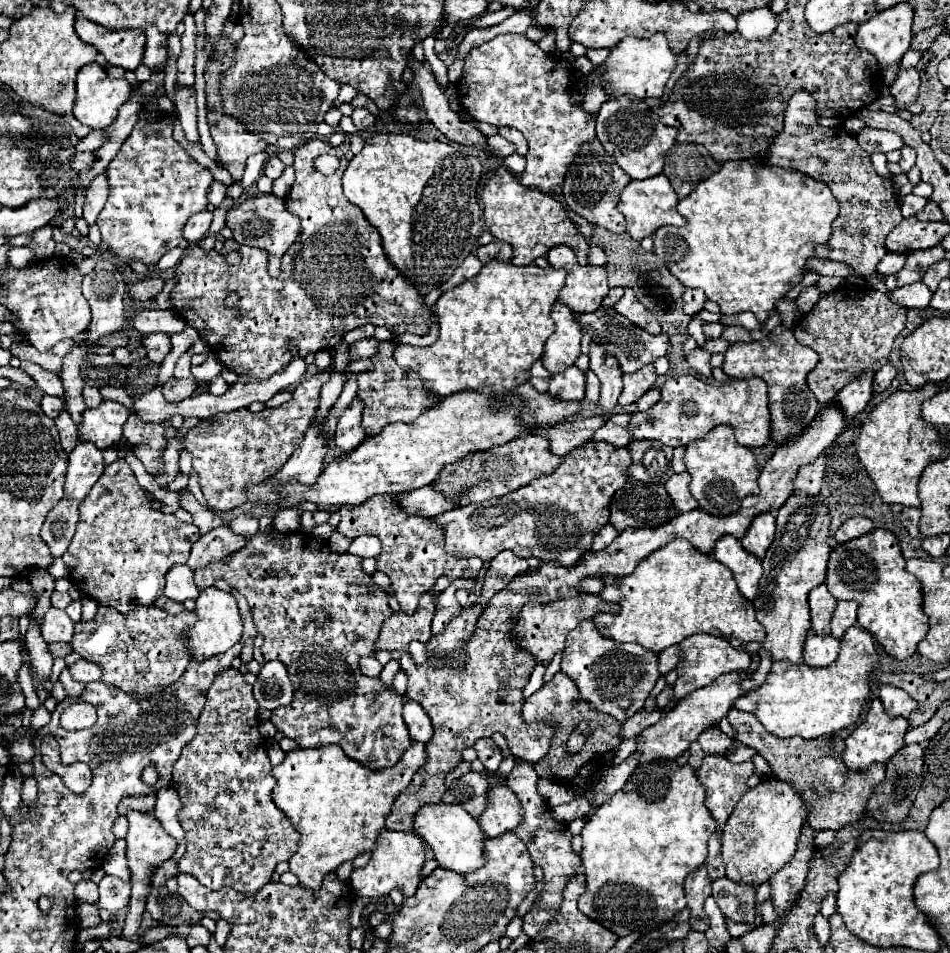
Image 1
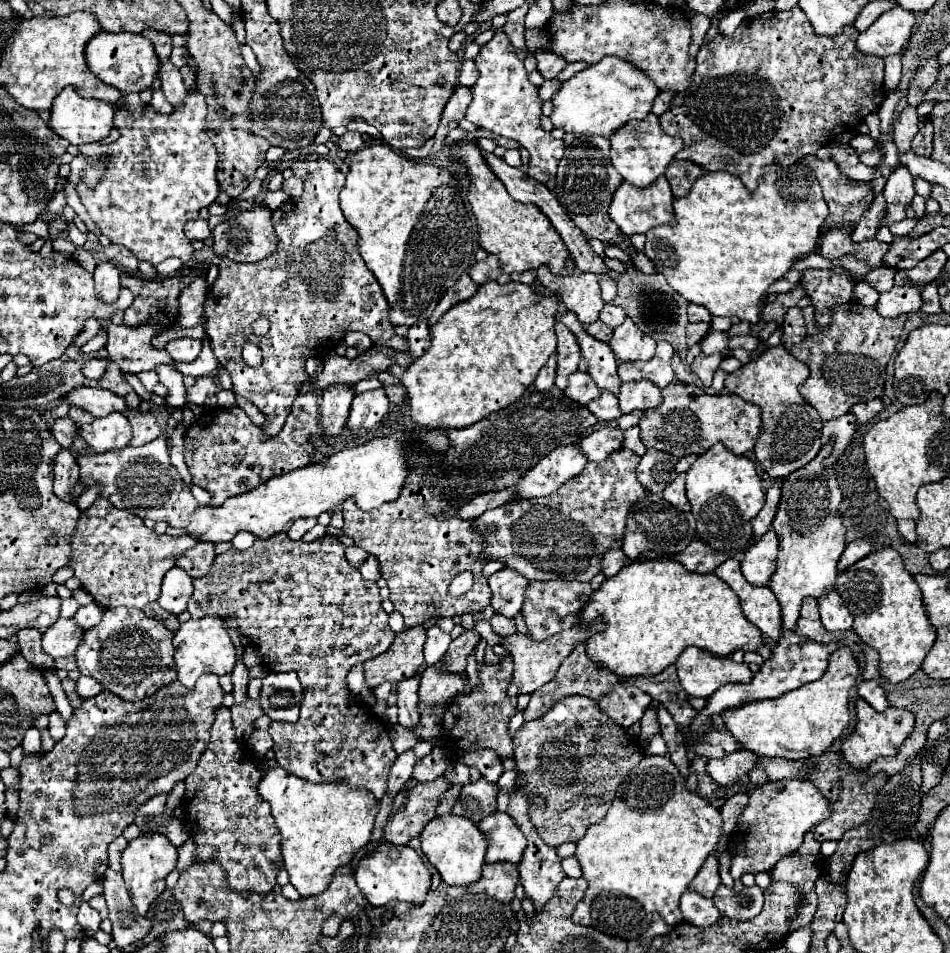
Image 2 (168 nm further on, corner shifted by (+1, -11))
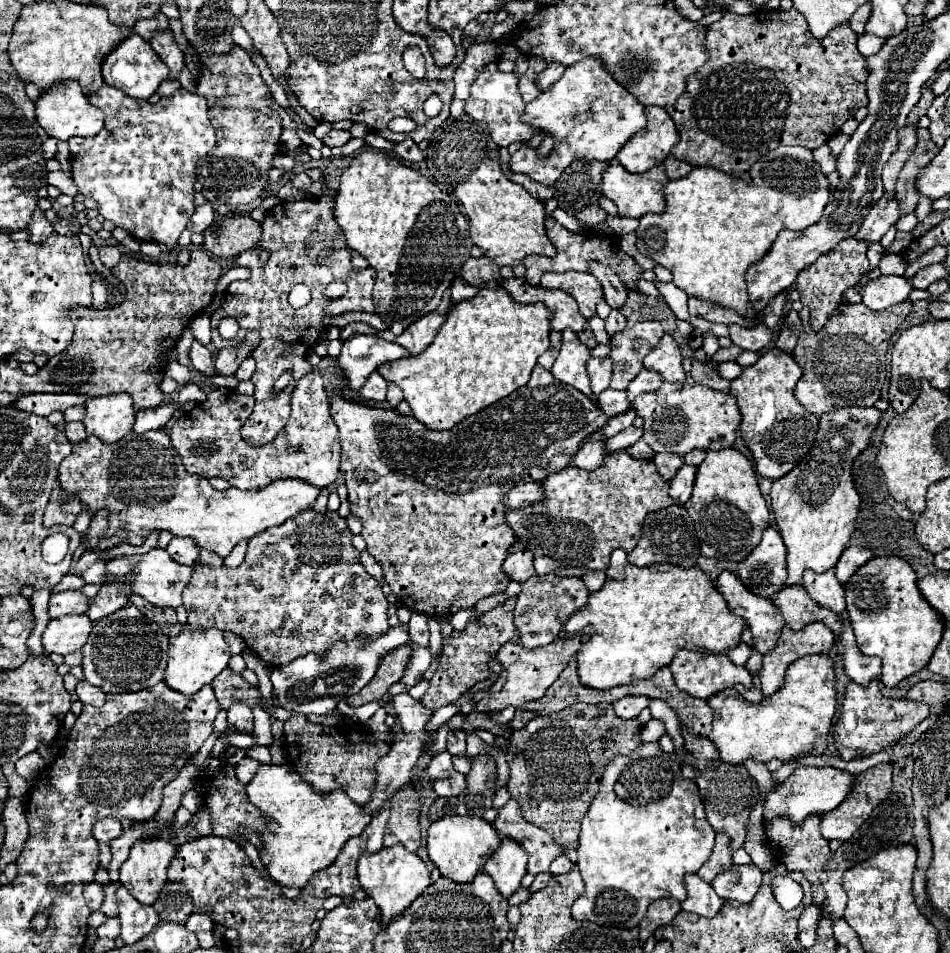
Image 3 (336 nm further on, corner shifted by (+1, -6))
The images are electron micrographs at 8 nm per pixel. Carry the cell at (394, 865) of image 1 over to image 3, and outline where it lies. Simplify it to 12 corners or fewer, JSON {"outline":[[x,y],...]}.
{"outline":[[403,845],[363,853],[357,875],[383,917],[401,915],[429,885]]}

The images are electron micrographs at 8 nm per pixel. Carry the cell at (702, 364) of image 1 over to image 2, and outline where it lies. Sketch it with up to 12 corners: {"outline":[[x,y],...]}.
{"outline":[[699,354],[691,370],[703,386],[711,386],[713,374],[725,354]]}

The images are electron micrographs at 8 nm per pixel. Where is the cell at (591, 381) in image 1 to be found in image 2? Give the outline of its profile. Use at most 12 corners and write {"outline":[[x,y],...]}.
{"outline":[[607,392],[589,408],[605,422],[621,416],[617,396]]}

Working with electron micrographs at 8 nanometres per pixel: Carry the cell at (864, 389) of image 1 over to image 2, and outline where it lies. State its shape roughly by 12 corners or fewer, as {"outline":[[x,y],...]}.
{"outline":[[853,414],[825,422],[823,438],[835,438],[833,454],[827,464],[837,458],[851,442],[857,424]]}

